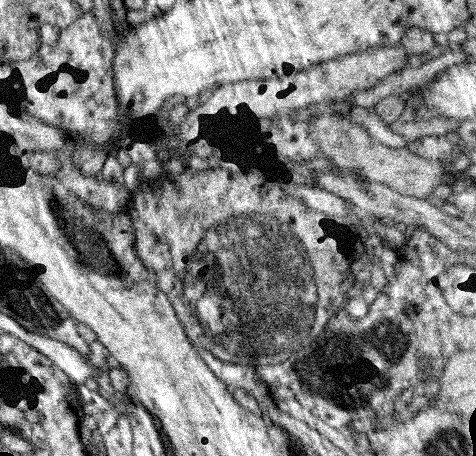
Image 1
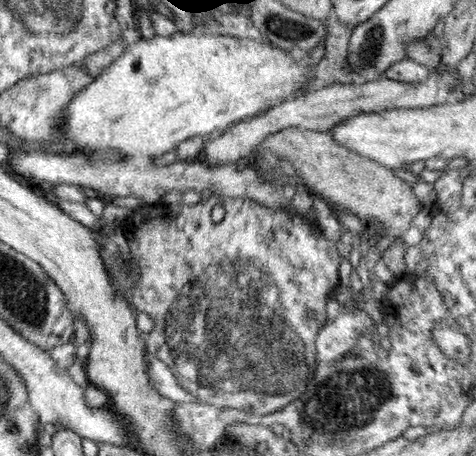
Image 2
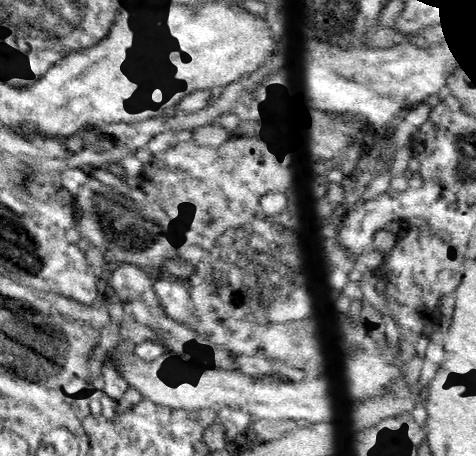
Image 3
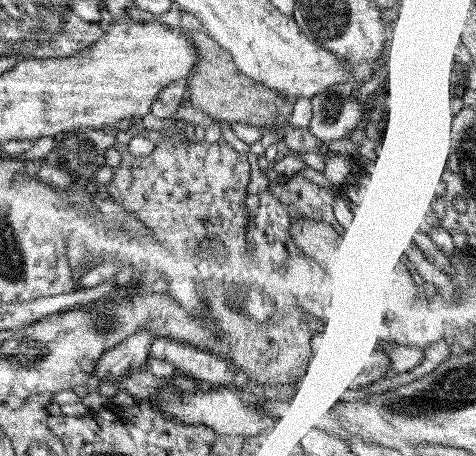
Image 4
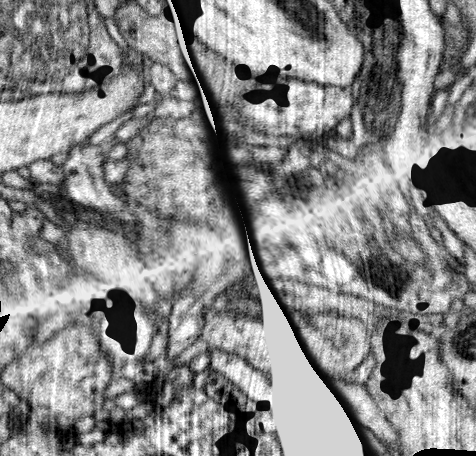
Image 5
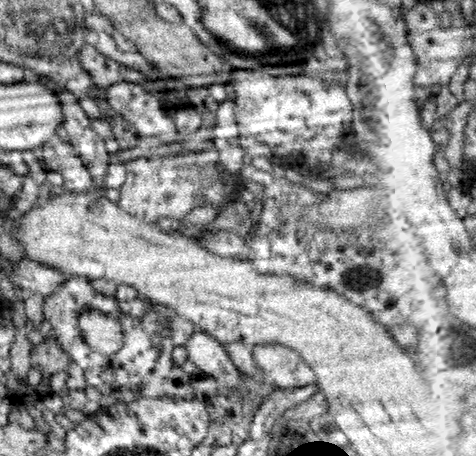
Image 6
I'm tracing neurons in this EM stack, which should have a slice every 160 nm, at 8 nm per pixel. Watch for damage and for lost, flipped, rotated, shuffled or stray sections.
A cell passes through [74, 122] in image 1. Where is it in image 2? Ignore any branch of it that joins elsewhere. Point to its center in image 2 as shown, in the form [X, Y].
[35, 108]

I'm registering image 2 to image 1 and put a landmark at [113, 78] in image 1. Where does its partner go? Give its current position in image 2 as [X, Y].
[124, 113]

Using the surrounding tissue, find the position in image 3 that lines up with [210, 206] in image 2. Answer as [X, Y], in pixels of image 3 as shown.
[243, 159]

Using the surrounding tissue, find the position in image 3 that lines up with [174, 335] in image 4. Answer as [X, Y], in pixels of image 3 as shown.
[174, 326]

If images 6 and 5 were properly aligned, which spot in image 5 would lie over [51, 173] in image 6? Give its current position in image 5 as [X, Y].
[33, 182]

